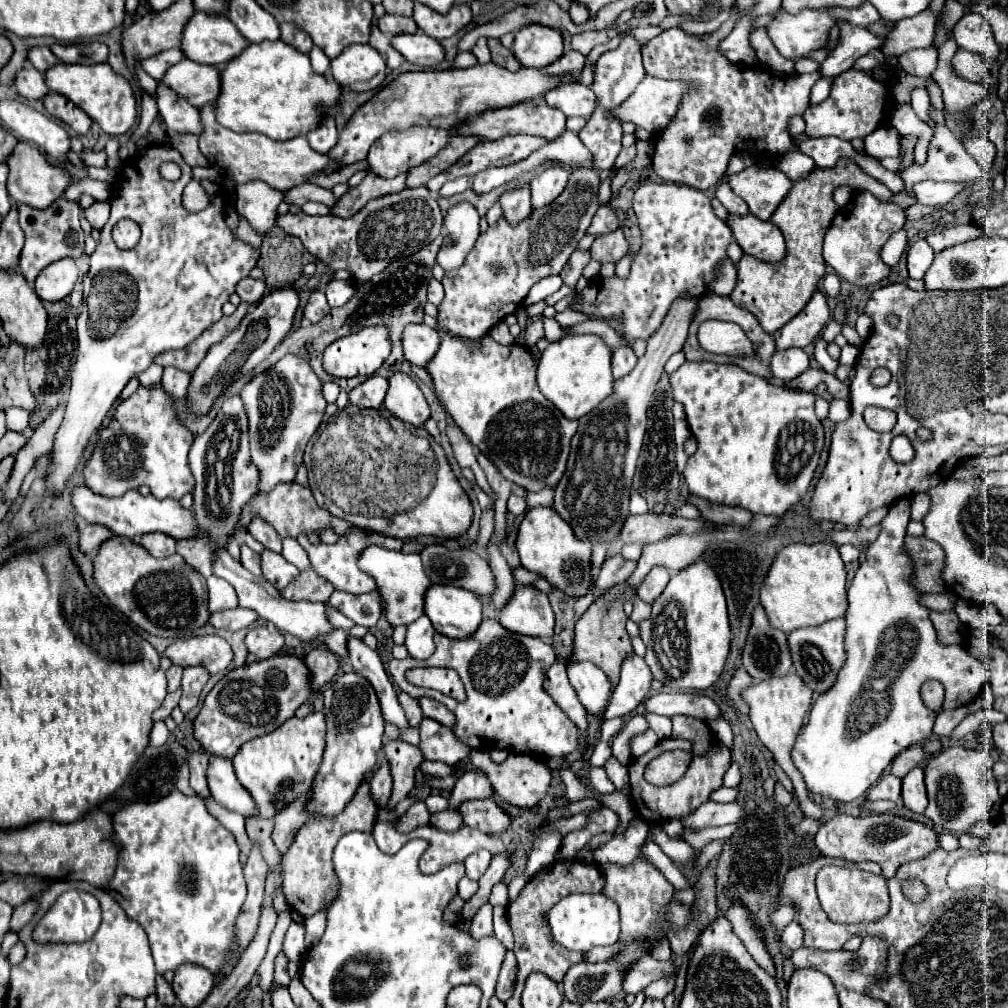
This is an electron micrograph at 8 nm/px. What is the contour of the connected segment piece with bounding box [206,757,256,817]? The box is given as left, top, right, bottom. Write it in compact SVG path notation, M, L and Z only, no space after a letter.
M210 757L206 779L208 779L208 789L210 789L212 797L222 807L226 807L230 811L236 811L244 817L250 817L250 815L256 813L254 811L254 801L252 801L250 793L246 793L246 789L238 783L230 759Z

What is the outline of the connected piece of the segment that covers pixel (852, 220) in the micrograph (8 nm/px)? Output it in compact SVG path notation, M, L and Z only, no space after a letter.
M854 191L854 197L838 209L828 233L824 237L824 261L836 269L840 277L852 285L872 285L888 277L890 267L880 259L880 247L894 231L900 231L906 223L904 211L896 205L884 205L870 191Z

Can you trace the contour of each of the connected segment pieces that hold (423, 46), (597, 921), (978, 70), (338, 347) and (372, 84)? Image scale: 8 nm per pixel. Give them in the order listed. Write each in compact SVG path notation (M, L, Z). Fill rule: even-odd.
M414 33L414 35L396 35L392 37L392 47L404 55L406 61L420 65L420 67L436 67L438 63L444 61L444 47L422 33Z
M574 893L564 897L560 903L556 903L548 913L548 923L554 935L554 941L558 941L562 947L572 951L590 951L592 947L600 945L612 945L620 937L620 917L618 917L618 905L604 897L604 893Z
M958 49L954 59L952 59L952 67L954 71L968 79L968 81L982 81L984 77L988 77L988 67L984 63L984 59L978 53L970 53L966 49Z
M364 327L358 333L330 343L322 355L322 367L332 377L370 377L386 361L390 349L384 327Z
M350 45L330 63L332 77L352 91L376 89L386 77L384 57L370 45Z

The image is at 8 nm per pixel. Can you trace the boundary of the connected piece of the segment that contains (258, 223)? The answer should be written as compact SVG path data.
M246 181L236 187L236 195L238 215L244 215L248 223L264 235L276 221L276 209L284 201L284 191L272 189L264 181Z

